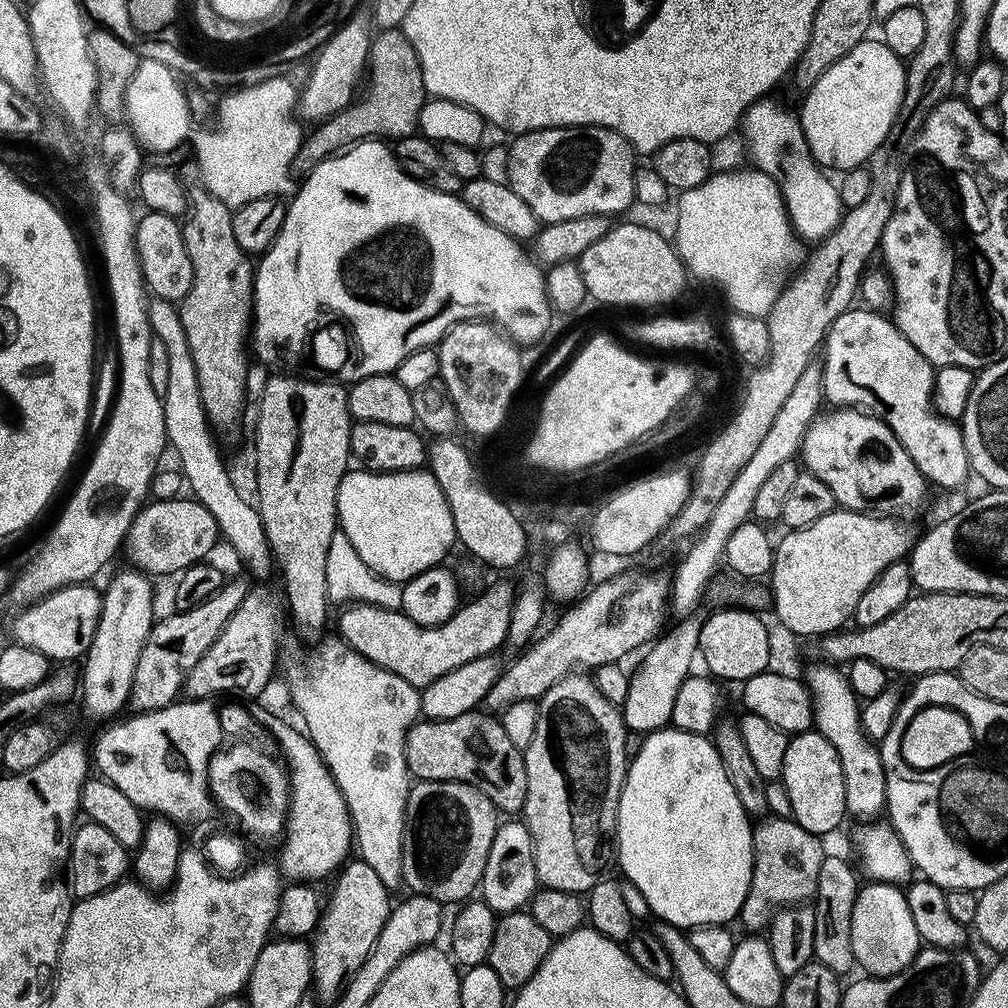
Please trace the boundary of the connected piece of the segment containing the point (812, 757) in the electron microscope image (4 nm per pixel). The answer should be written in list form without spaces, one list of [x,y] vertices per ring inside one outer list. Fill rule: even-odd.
[[[798,732],[789,739],[782,782],[786,786],[786,794],[790,794],[791,819],[795,820],[798,826],[802,826],[802,830],[824,838],[827,837],[827,832],[834,831],[843,820],[846,820],[842,762],[834,746],[826,742],[821,732]]]

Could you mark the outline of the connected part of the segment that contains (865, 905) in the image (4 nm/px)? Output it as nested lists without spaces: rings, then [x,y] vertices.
[[[875,882],[865,885],[856,893],[854,918],[850,922],[856,964],[873,977],[893,976],[903,968],[909,968],[922,947],[922,941],[918,930],[914,930],[914,918],[910,918],[910,906],[904,892],[897,885]]]

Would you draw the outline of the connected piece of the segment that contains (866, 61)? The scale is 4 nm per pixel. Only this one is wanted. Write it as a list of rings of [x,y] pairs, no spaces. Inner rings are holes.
[[[865,38],[848,54],[838,58],[838,62],[834,62],[834,66],[830,66],[830,70],[826,70],[826,74],[822,74],[818,82],[807,89],[804,109],[799,109],[798,115],[806,134],[806,142],[821,165],[829,169],[847,170],[859,168],[871,161],[874,150],[882,146],[882,142],[890,134],[896,115],[900,113],[900,103],[904,100],[905,71],[901,57],[894,55],[879,39]]]

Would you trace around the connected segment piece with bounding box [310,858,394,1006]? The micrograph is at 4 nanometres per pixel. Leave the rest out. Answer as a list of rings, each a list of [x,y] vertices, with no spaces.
[[[349,859],[335,880],[332,897],[329,900],[327,897],[326,907],[310,944],[314,996],[316,992],[317,998],[327,1006],[336,1003],[357,974],[358,968],[366,962],[394,907],[393,901],[388,901],[390,890],[365,860]]]

